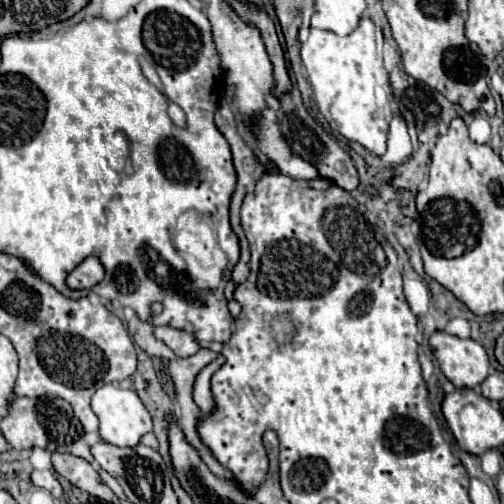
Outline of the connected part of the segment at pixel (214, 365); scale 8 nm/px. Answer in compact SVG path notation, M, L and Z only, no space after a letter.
M220 354L214 362L210 362L210 366L202 368L200 374L196 376L196 384L194 384L194 400L196 400L196 404L200 406L202 412L212 410L212 406L214 406L212 392L210 392L210 378L212 378L212 374L224 364L224 360L226 360L226 358Z

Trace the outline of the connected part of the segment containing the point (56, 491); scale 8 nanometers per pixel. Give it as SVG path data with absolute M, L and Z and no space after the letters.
M34 470L32 472L32 484L38 488L50 490L50 494L54 498L62 498L62 486L60 486L60 482L52 470Z

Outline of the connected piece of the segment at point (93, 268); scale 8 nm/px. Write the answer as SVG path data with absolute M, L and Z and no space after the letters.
M88 256L84 258L66 278L66 284L70 288L92 288L104 278L104 266L98 256Z

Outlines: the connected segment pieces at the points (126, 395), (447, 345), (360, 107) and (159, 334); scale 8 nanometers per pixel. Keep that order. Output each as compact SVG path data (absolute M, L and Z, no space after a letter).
M106 384L94 394L92 408L100 420L98 434L100 434L102 442L108 442L118 448L126 448L126 446L134 448L146 432L152 432L150 414L134 390L122 390L116 384Z
M434 332L430 336L430 346L440 364L440 370L456 388L474 388L490 372L486 350L472 338Z
M364 16L358 28L344 38L328 30L312 28L308 40L302 44L302 62L314 88L316 104L326 122L344 138L362 144L376 156L382 156L386 152L386 132L392 120L392 88L376 52L372 20Z
M156 326L154 336L158 340L162 340L178 356L194 354L194 350L200 348L198 340L192 334L186 334L184 330L176 330L176 328L170 328L170 326Z

